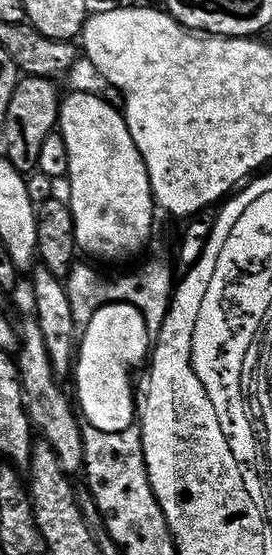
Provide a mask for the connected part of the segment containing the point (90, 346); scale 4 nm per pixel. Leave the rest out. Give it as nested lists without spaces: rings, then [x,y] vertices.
[[[108,302],[96,309],[82,328],[72,366],[72,379],[78,398],[76,404],[87,425],[104,432],[118,432],[135,423],[136,407],[128,367],[147,357],[150,348],[148,334],[150,328],[132,302]]]

